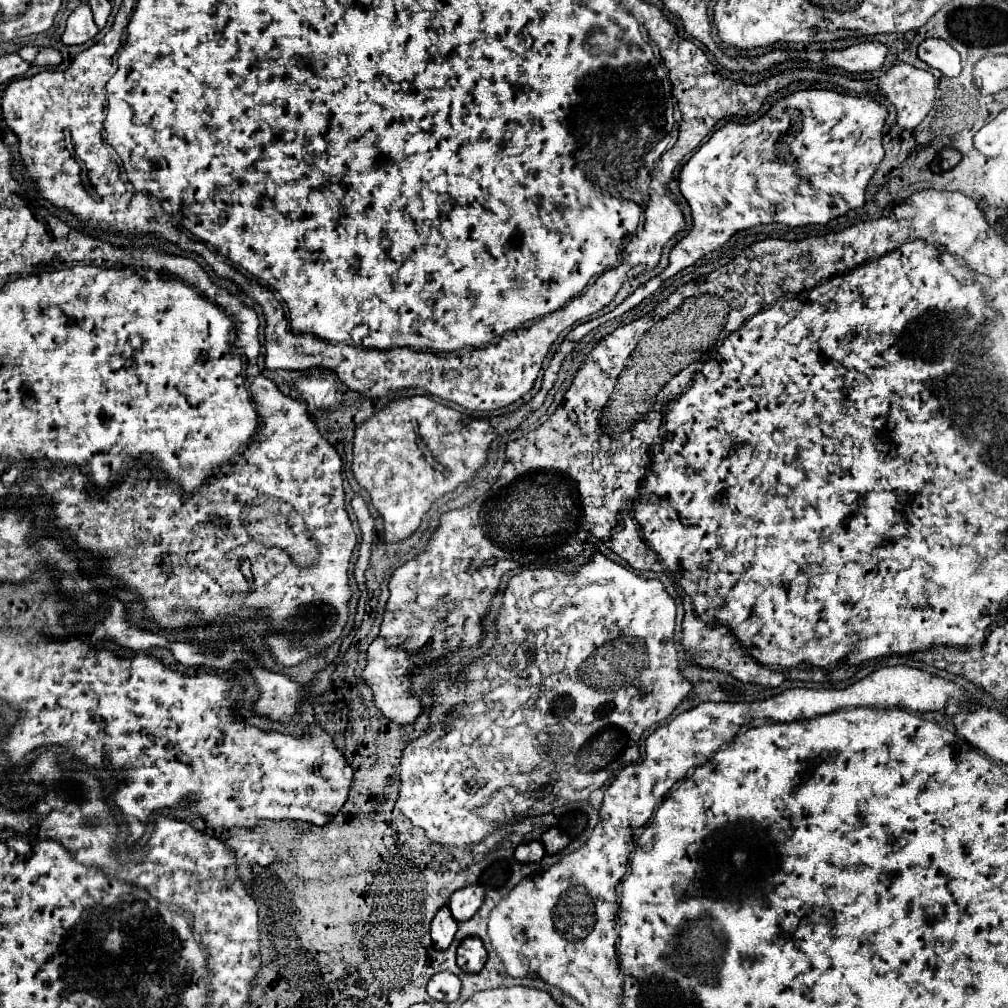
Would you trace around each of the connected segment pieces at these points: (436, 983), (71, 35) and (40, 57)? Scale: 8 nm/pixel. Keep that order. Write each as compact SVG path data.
M442 971L432 975L432 979L428 981L428 995L436 1001L456 1001L460 995L460 979L454 973Z
M88 3L80 5L66 21L66 31L62 35L62 41L66 45L82 45L90 39L96 37L100 29L96 27L94 23L94 17L92 17L92 11L88 7Z
M40 47L38 49L34 65L38 65L38 67L56 67L60 63L62 63L62 55L60 55L58 49L52 49L52 47Z

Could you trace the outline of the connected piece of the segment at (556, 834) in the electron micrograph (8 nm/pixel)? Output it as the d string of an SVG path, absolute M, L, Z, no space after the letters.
M550 827L548 831L544 831L544 835L542 835L542 843L544 843L544 847L546 847L546 853L558 853L558 851L562 851L570 841L568 841L568 835L566 833L562 833L558 827Z

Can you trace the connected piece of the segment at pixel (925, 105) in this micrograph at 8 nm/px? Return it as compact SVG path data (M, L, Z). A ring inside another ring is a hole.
M908 63L892 65L878 77L878 87L898 111L900 129L914 129L932 109L934 75Z

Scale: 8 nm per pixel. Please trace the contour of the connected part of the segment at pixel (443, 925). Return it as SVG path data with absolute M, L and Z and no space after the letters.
M442 907L436 913L434 921L432 921L432 941L434 941L434 947L438 951L448 949L448 945L452 943L452 939L456 935L456 929L458 929L456 919L452 919L452 913L448 911L448 907Z

